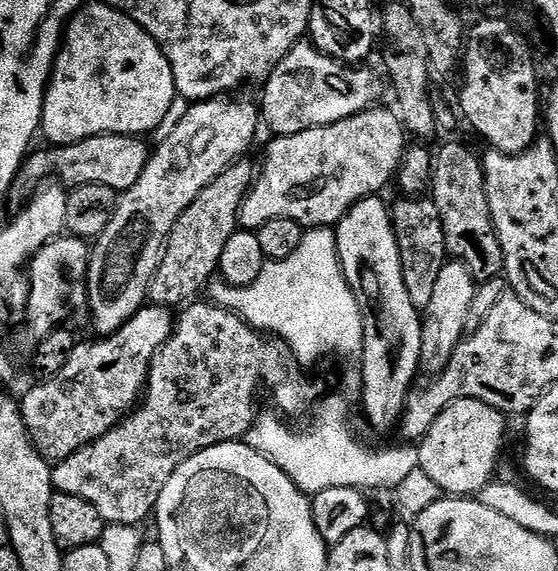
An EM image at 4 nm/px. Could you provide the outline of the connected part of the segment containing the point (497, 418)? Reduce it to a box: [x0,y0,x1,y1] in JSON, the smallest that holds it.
[419,398,506,495]

